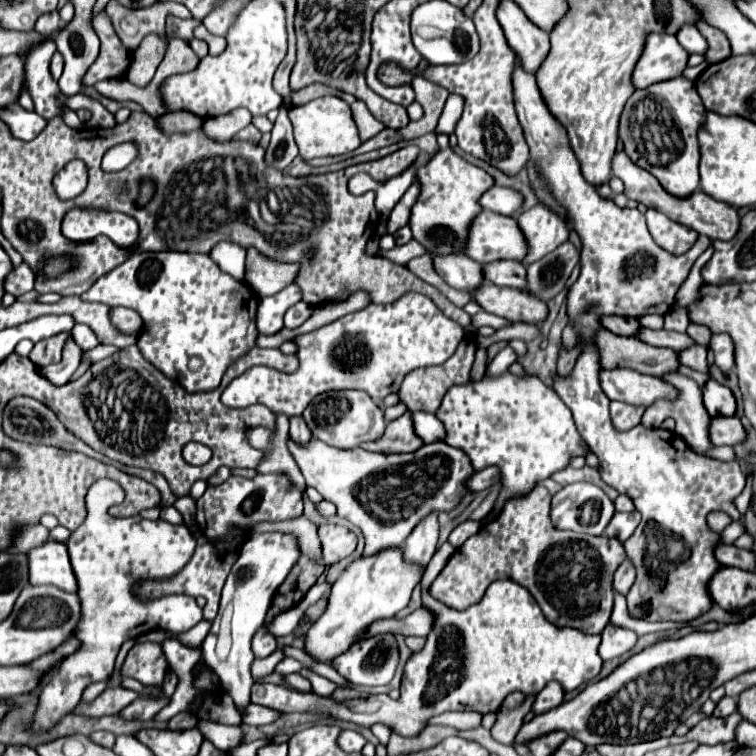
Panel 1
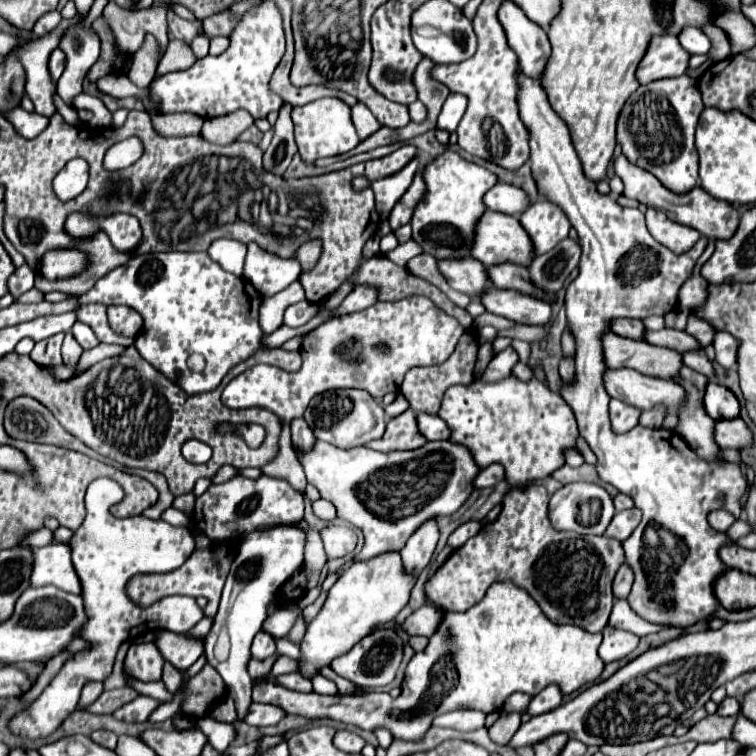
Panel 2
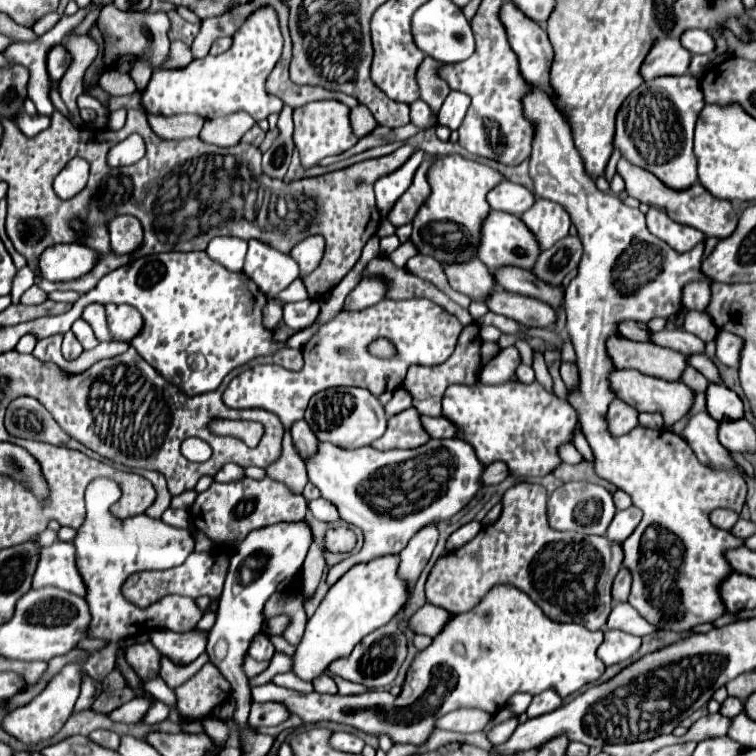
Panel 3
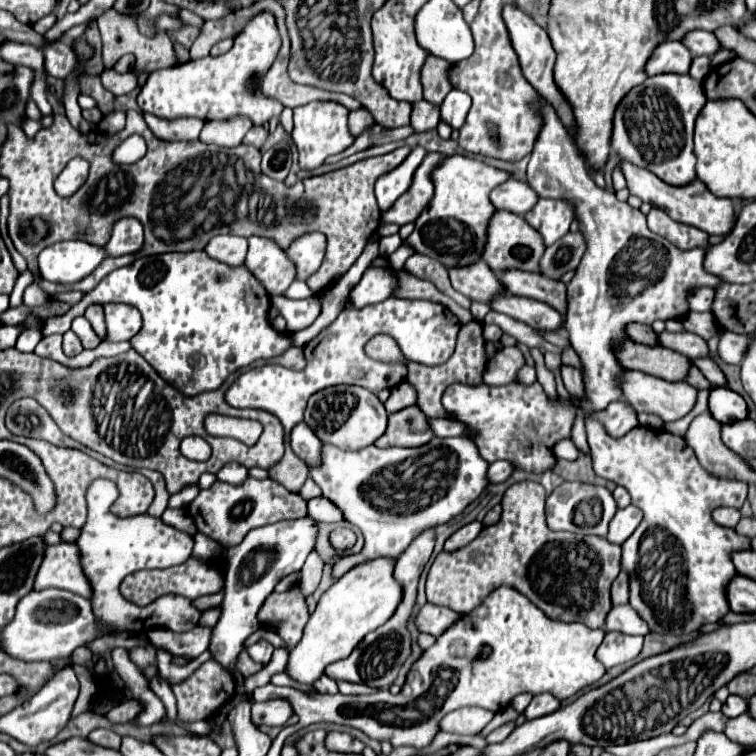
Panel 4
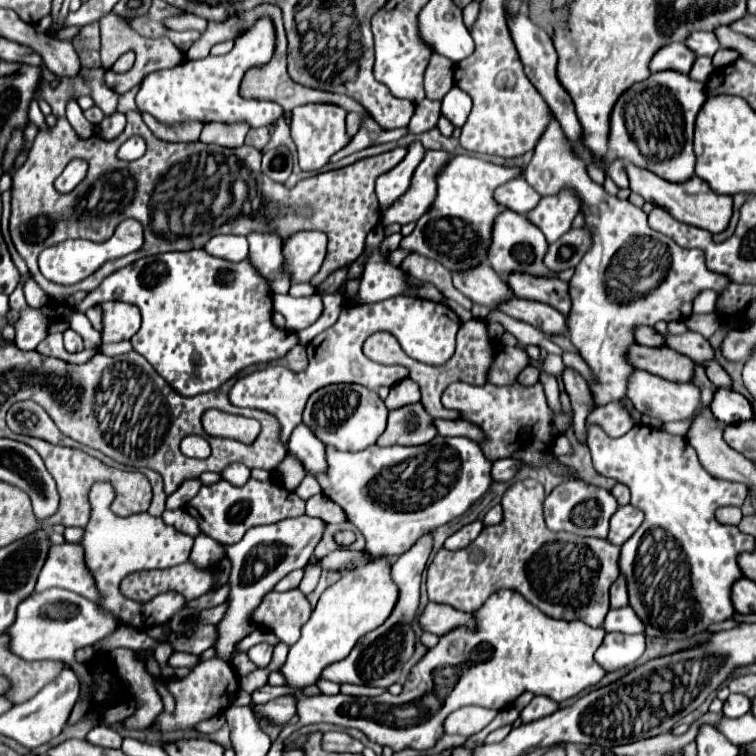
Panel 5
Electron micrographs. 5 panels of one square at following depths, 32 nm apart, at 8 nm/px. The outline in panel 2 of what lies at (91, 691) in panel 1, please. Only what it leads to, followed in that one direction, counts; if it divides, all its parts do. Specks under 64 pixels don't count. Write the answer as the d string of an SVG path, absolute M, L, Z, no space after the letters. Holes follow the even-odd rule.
M91 681L85 684L77 704L77 709L83 709L92 704L103 692L103 682Z

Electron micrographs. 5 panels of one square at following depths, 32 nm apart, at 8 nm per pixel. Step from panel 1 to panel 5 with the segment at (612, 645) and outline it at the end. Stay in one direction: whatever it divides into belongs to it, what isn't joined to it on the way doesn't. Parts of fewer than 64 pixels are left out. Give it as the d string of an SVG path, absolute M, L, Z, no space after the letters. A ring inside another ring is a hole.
M610 632L596 650L594 658L606 672L614 672L630 664L636 664L644 650L646 650L644 634Z

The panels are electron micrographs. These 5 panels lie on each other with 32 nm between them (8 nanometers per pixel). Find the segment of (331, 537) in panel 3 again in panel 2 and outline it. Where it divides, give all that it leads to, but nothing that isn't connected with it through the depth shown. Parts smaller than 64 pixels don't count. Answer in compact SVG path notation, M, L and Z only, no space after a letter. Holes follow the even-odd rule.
M328 526L328 528L324 528L322 530L322 540L324 540L326 556L330 556L330 558L346 556L356 546L354 530L346 528L346 526Z

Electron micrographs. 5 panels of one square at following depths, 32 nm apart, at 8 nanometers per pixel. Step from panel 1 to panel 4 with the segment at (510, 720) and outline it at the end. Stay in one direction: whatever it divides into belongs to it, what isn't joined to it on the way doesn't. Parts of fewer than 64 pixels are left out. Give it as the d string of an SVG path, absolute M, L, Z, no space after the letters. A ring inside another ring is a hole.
M508 722L508 724L504 724L504 726L500 726L500 728L496 728L494 732L490 732L488 736L486 736L486 742L488 744L494 744L494 742L502 742L510 732L514 730L514 722Z

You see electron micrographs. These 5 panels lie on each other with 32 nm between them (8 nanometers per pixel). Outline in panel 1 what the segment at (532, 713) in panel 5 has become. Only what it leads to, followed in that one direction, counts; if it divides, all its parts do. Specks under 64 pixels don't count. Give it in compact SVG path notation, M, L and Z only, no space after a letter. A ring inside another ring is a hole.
M550 682L544 686L544 690L534 698L534 706L532 706L532 712L534 714L542 714L542 712L548 712L556 706L560 706L564 700L564 690L558 682Z

